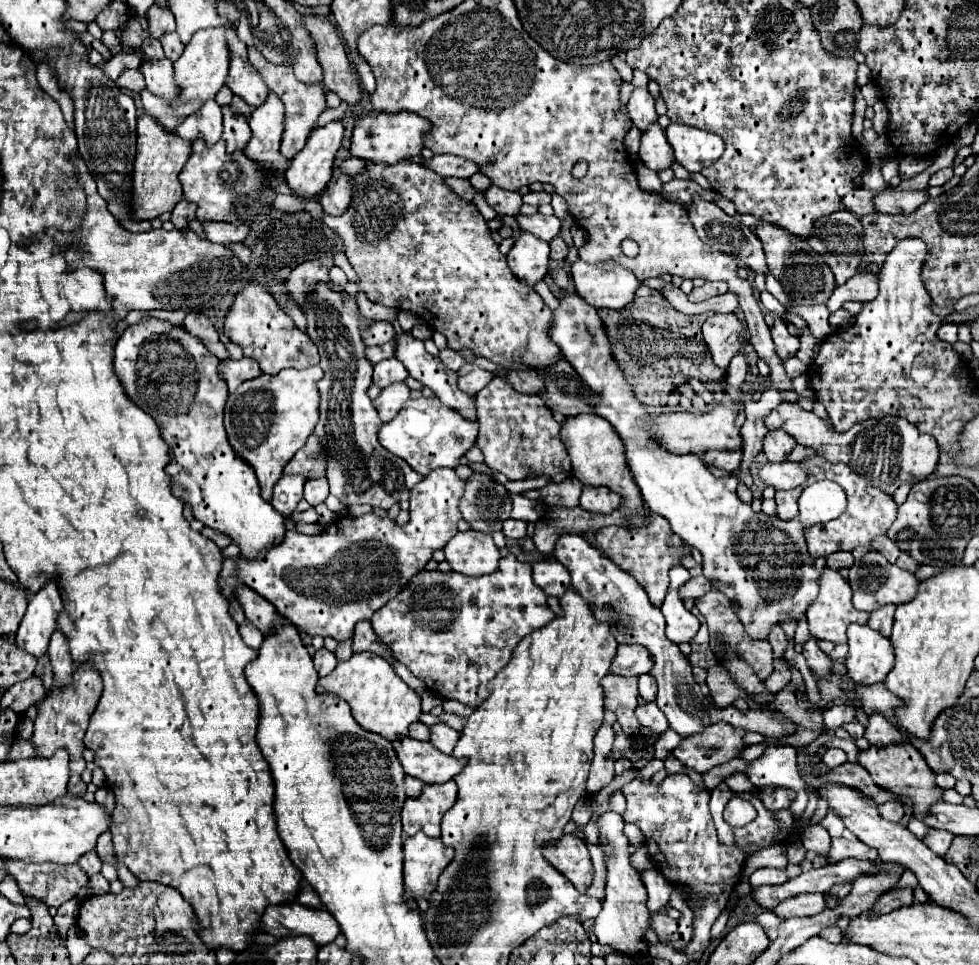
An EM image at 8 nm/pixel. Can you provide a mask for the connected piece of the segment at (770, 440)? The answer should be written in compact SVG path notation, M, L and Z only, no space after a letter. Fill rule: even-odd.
M774 428L768 430L764 444L762 444L762 454L768 458L768 462L784 462L784 456L794 448L796 440L788 436L786 430Z

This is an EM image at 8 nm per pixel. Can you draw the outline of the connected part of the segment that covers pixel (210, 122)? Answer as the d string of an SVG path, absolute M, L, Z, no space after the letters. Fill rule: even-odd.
M208 100L198 112L186 116L178 128L176 134L186 140L202 138L208 144L216 144L222 138L222 112L220 104L216 100Z

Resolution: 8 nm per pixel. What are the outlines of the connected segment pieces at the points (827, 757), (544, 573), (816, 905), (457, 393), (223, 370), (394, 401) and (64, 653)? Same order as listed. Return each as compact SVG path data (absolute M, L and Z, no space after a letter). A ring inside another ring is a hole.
M828 748L828 750L824 752L822 760L824 760L830 768L836 768L836 766L840 766L840 764L846 762L846 754L844 754L840 748Z
M556 560L534 562L532 564L532 578L550 596L558 596L560 598L562 592L566 588L570 588L570 574L568 574L568 570Z
M798 894L798 896L786 898L780 904L776 904L772 912L780 920L794 918L794 916L814 916L826 908L824 900L826 900L824 894Z
M400 334L400 336L396 336L396 342L398 342L398 346L396 346L396 358L402 360L402 364L404 364L406 370L410 372L410 376L416 378L418 382L422 382L424 386L432 388L434 394L438 396L438 400L440 400L442 404L446 404L448 408L454 408L454 410L456 410L458 414L462 414L466 420L476 422L474 396L464 394L462 390L458 390L458 386L456 386L456 372L450 370L450 368L446 368L444 362L442 362L438 356L428 354L422 340L418 340L418 338L410 336L410 334Z
M242 358L242 360L222 360L220 362L220 376L228 384L228 392L234 392L242 382L252 380L262 374L258 362L252 358Z
M396 382L396 384L390 384L382 390L382 394L374 400L374 406L380 414L380 420L386 422L386 420L392 420L398 410L404 406L404 402L410 400L410 388L406 382Z
M54 630L50 638L50 648L48 648L52 666L54 666L54 682L56 684L70 684L72 680L72 670L74 670L74 660L68 650L68 640L60 630Z

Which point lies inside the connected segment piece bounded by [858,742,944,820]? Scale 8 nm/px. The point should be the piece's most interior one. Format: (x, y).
(899, 768)

